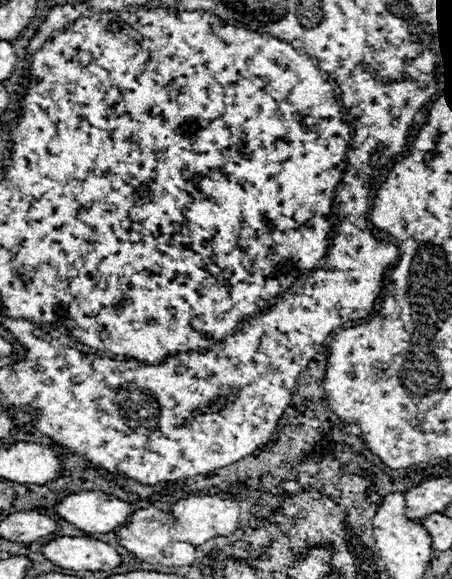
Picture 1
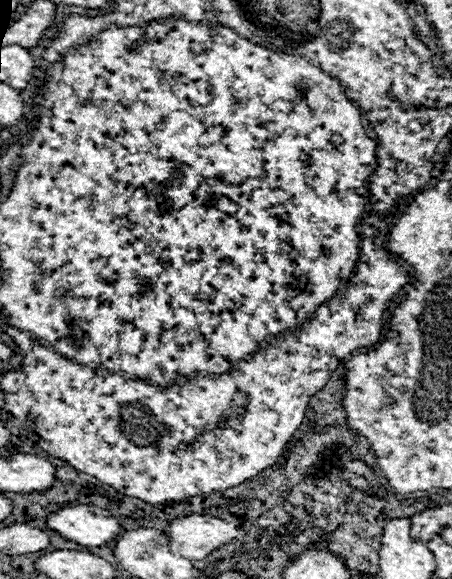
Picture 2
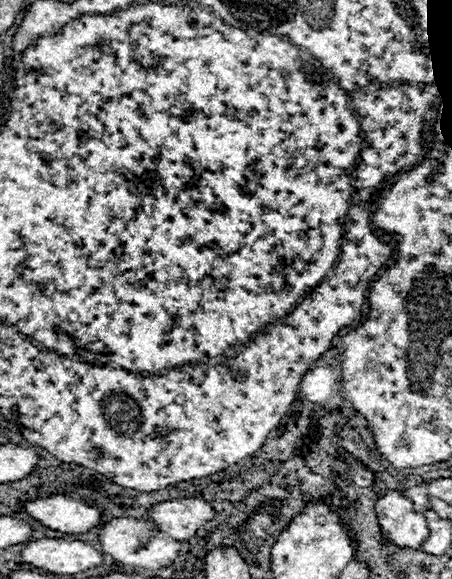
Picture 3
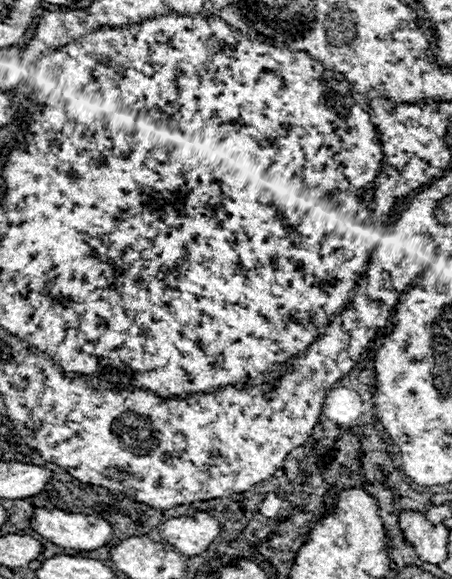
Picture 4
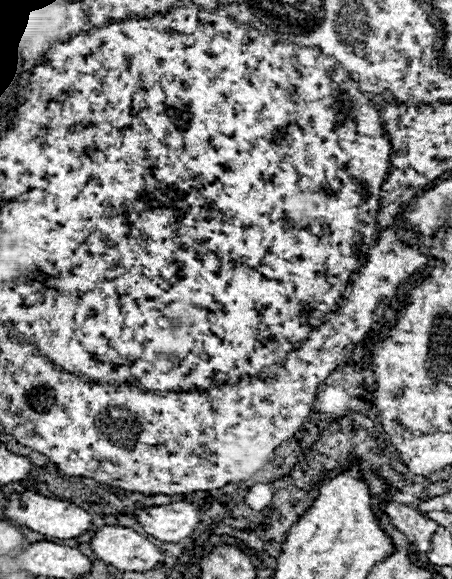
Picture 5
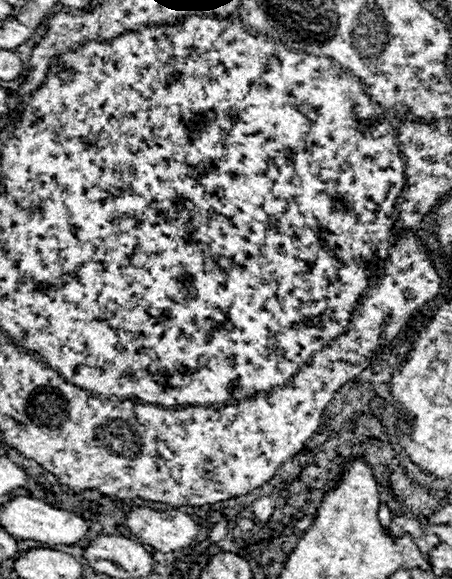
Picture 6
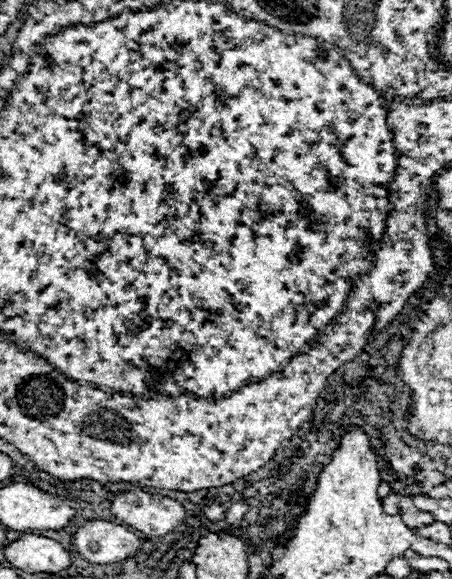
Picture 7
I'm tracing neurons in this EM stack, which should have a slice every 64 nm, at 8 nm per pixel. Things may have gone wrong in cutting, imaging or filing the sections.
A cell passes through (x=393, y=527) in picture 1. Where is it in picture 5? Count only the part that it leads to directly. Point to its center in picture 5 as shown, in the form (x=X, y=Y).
(x=418, y=530)

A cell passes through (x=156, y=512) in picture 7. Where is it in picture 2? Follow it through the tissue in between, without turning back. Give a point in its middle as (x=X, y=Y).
(x=194, y=537)

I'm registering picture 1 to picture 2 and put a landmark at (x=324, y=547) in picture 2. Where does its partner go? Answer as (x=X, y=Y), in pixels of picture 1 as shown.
(x=321, y=521)

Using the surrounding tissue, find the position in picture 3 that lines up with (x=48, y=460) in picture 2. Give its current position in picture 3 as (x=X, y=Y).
(x=38, y=451)

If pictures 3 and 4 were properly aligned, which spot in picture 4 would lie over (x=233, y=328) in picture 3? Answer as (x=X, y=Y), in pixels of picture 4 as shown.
(x=256, y=349)

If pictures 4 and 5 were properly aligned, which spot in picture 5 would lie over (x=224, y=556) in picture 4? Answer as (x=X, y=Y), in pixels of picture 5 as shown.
(x=211, y=549)

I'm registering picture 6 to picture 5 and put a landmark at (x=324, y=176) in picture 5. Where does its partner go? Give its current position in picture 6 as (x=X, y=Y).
(x=335, y=192)

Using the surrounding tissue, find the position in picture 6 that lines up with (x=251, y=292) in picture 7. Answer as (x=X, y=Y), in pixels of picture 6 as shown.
(x=260, y=306)

